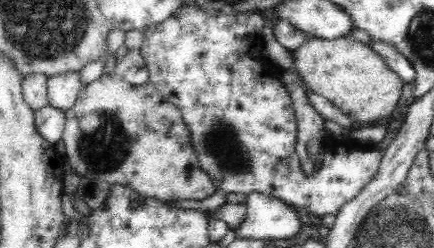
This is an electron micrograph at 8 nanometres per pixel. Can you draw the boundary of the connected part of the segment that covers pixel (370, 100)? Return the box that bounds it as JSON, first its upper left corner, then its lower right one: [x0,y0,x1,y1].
[292,35,403,128]

